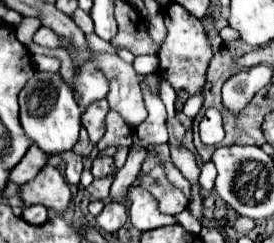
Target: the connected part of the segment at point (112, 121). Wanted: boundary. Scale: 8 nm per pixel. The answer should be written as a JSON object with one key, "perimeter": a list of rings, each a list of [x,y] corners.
{"perimeter":[[[109,111],[107,115],[107,133],[97,143],[97,149],[105,149],[111,145],[131,145],[131,129],[115,111]]]}

